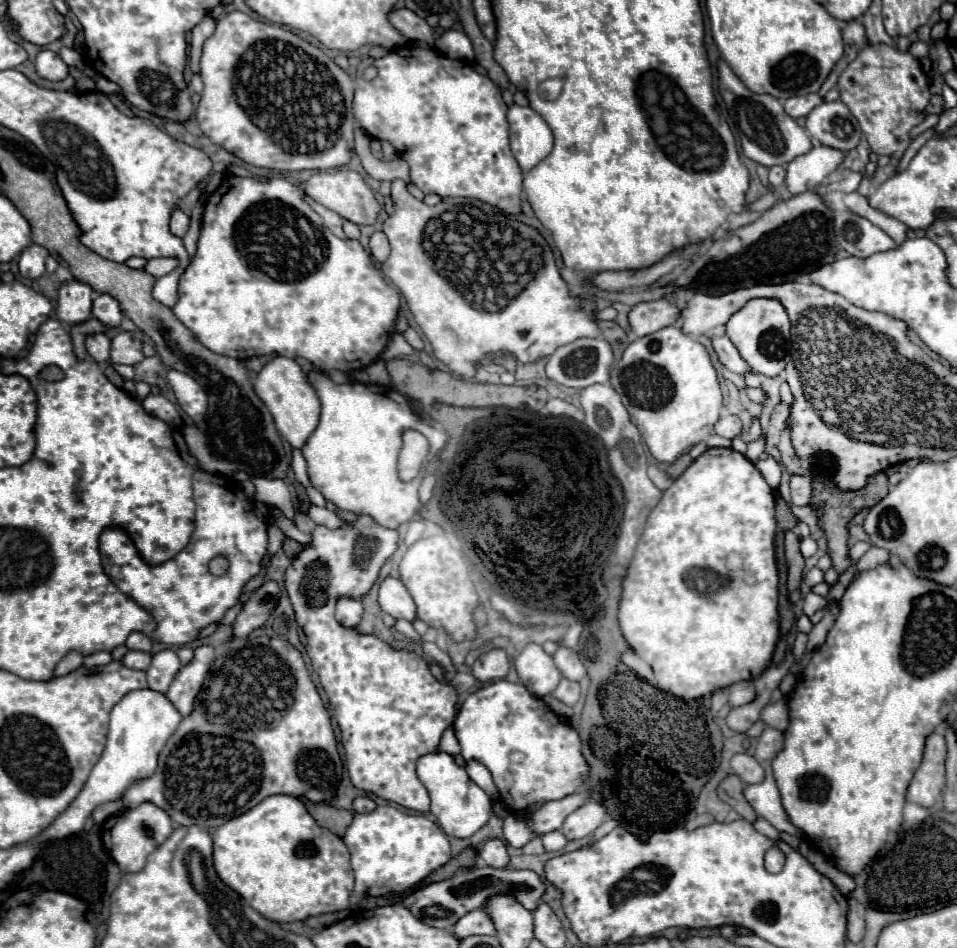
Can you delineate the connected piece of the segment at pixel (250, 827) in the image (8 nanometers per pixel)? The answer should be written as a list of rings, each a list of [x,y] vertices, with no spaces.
[[[268,796],[250,812],[236,816],[216,828],[214,840],[214,868],[224,884],[234,888],[248,904],[272,922],[296,922],[310,916],[338,912],[350,906],[354,888],[354,872],[350,868],[350,854],[340,836],[322,828],[294,796]]]

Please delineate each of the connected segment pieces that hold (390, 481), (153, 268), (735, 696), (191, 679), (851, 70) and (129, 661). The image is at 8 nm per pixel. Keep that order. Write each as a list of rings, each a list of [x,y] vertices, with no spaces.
[[[316,370],[308,374],[308,380],[322,404],[320,422],[302,446],[302,454],[308,462],[310,484],[340,510],[356,516],[368,514],[384,528],[398,528],[400,524],[410,522],[420,510],[418,486],[422,478],[418,476],[410,482],[398,478],[400,434],[404,428],[418,430],[430,440],[430,452],[438,452],[448,440],[446,432],[426,426],[412,412],[408,400],[392,386],[360,382],[334,384]]]
[[[168,256],[168,258],[150,258],[148,264],[144,266],[144,270],[150,272],[154,278],[160,278],[160,276],[172,272],[176,266],[178,266],[178,260],[174,260],[172,256]]]
[[[738,682],[730,686],[730,704],[742,706],[754,698],[754,688],[750,682]]]
[[[196,646],[194,648],[194,658],[186,666],[178,670],[178,676],[172,680],[170,690],[166,692],[168,700],[178,708],[182,716],[192,712],[194,698],[202,688],[204,676],[208,672],[208,664],[214,658],[214,648],[212,646]]]
[[[866,44],[864,50],[856,56],[854,62],[848,64],[848,68],[840,74],[838,80],[838,90],[840,90],[840,100],[850,108],[850,112],[856,116],[870,148],[880,156],[890,156],[894,160],[902,158],[902,152],[910,146],[910,130],[918,126],[926,118],[926,106],[930,102],[930,88],[928,88],[928,78],[920,66],[920,62],[910,54],[910,52],[900,52],[892,46],[886,44]]]
[[[128,652],[124,658],[122,658],[122,664],[126,668],[132,668],[132,670],[146,670],[150,666],[150,654],[142,654],[142,652]]]

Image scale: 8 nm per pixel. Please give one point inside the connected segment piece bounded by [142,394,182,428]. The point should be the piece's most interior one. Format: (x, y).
(158, 406)

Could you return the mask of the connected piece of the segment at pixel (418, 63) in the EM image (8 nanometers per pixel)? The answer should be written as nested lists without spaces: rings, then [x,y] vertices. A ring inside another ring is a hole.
[[[414,42],[394,48],[380,58],[368,56],[356,70],[354,116],[358,126],[370,136],[394,146],[398,156],[410,164],[410,180],[424,194],[438,194],[440,198],[474,198],[492,204],[504,214],[518,216],[522,212],[522,170],[510,152],[506,110],[500,88],[488,76],[478,74],[462,60],[446,58]],[[368,66],[374,66],[378,72],[374,80],[364,80],[362,76]]]

